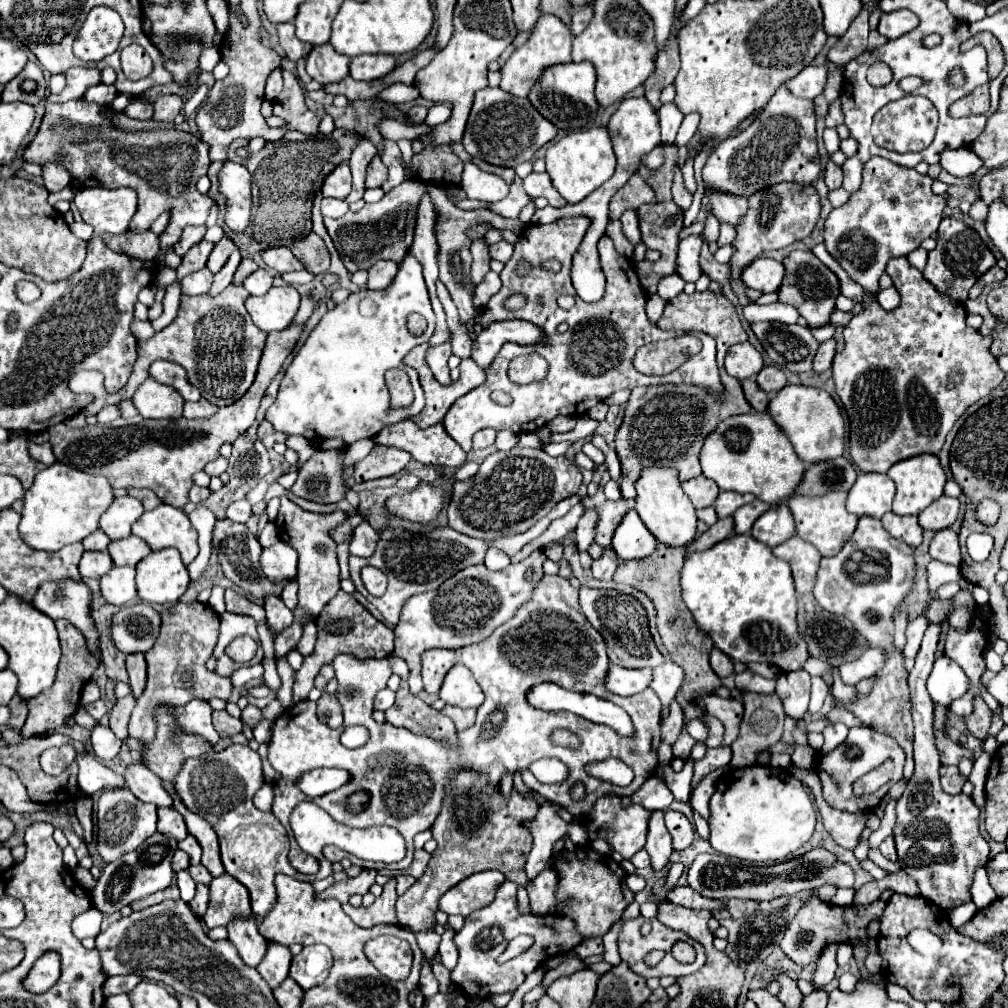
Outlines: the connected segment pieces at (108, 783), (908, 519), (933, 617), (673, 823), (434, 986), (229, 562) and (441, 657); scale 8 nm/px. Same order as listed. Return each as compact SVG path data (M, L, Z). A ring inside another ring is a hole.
M84 752L78 758L78 786L84 794L92 796L100 790L112 790L112 788L126 788L124 776L116 774L108 766L104 766L94 754Z
M888 512L882 516L882 524L896 540L906 542L912 548L922 544L922 528L916 516L898 516L894 512Z
M936 598L932 602L930 609L926 612L928 624L939 623L942 620L947 619L950 604L952 604L952 599L940 600L939 598Z
M666 810L664 812L666 818L666 828L672 836L672 848L688 848L694 840L694 826L690 824L690 820L682 814L682 812L674 812L674 810Z
M424 957L422 961L419 988L426 999L433 997L439 992L438 981L436 980L426 957Z
M228 518L218 520L216 526L214 526L212 544L214 544L216 550L218 550L224 576L226 576L230 582L234 582L236 586L240 586L246 594L254 596L254 598L258 600L258 604L264 604L264 602L266 602L266 600L264 600L266 596L280 596L280 594L282 594L282 586L270 582L270 580L264 576L264 572L262 572L262 568L260 568L262 548L260 548L260 544L258 544L256 536L254 536L244 524L230 522Z
M426 650L422 656L422 682L428 694L438 694L442 686L442 678L448 668L458 662L456 650Z

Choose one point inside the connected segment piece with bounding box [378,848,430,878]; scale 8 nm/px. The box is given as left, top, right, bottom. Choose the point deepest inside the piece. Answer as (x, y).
(421, 858)

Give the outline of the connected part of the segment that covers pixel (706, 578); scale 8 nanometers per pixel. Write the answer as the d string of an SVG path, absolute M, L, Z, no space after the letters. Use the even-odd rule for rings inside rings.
M732 534L708 550L690 552L684 560L680 584L682 598L698 626L712 636L714 646L728 654L734 664L766 662L782 668L784 672L792 672L800 670L808 660L808 648L800 642L796 632L796 592L790 566L788 562L772 556L772 550L750 534Z

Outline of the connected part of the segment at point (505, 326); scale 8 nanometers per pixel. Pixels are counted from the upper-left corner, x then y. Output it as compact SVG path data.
M518 319L498 321L478 334L472 346L472 358L478 362L480 368L486 368L486 364L494 360L496 352L502 348L504 342L534 346L544 344L544 340L546 340L544 332L532 322Z

